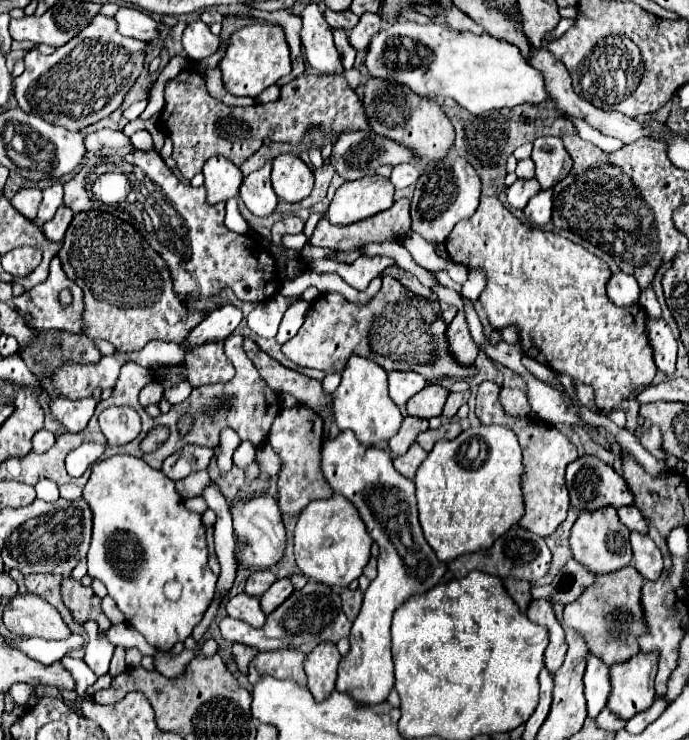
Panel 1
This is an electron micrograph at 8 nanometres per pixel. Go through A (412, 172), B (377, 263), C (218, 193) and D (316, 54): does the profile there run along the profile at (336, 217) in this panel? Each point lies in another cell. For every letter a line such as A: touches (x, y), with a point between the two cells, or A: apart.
A: touches (392, 183)
B: apart
C: apart
D: apart

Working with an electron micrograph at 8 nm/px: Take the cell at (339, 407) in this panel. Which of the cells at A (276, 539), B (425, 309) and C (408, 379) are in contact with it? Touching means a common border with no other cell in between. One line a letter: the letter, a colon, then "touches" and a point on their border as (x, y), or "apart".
A: apart
B: touches (366, 358)
C: touches (390, 397)

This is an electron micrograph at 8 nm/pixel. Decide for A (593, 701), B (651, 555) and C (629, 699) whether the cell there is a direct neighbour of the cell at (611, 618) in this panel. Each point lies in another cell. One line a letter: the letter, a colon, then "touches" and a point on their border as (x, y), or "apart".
A: touches (600, 659)
B: touches (638, 571)
C: touches (625, 660)

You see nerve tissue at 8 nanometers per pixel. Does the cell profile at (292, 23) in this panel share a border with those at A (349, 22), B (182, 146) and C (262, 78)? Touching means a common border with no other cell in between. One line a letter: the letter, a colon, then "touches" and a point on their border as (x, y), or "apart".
A: apart
B: touches (292, 79)
C: touches (288, 46)

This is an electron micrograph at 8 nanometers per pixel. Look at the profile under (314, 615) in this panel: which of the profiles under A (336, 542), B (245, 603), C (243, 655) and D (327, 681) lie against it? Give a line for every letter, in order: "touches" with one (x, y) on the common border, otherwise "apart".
A: touches (320, 582)
B: touches (247, 622)
C: touches (247, 645)
D: touches (318, 644)

